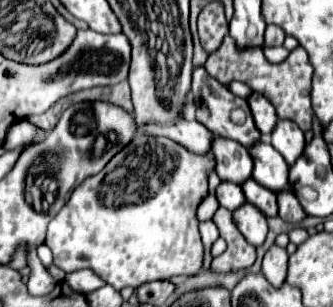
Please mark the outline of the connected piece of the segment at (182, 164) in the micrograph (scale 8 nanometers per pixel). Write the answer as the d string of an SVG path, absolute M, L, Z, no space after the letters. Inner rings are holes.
M137 135L105 165L101 173L85 179L73 191L65 207L51 219L45 245L53 253L53 263L66 274L93 269L117 291L173 275L195 275L203 265L203 243L195 211L209 191L207 173L213 167L215 159L211 153L193 155L167 137Z

